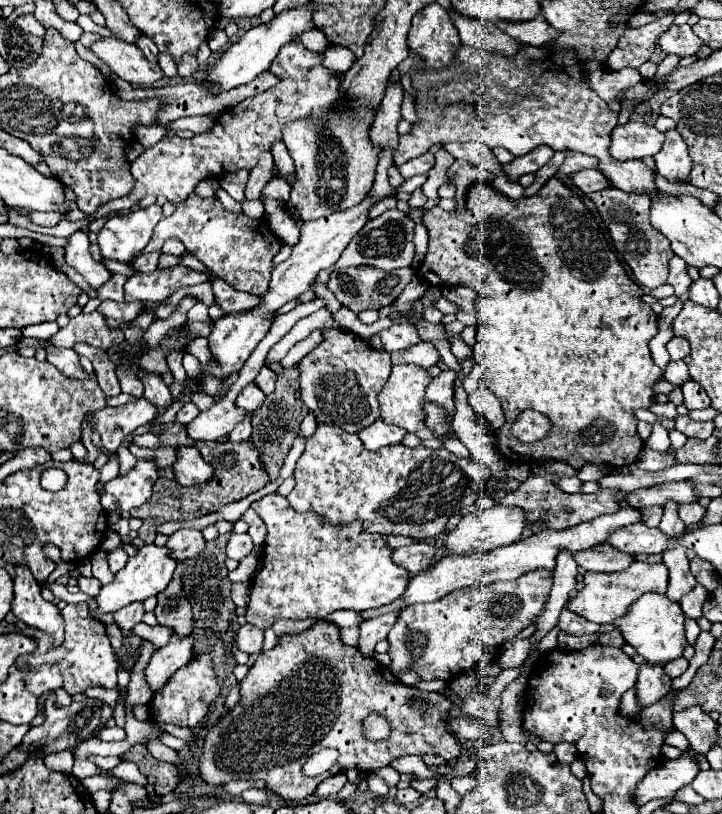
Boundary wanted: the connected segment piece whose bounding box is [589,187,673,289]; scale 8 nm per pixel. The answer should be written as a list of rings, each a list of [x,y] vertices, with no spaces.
[[[615,187],[597,191],[589,195],[605,225],[609,227],[609,233],[615,241],[617,251],[623,255],[627,265],[633,269],[633,275],[639,285],[647,289],[655,289],[667,281],[669,275],[669,257],[673,257],[673,249],[669,247],[669,239],[665,239],[655,227],[651,227],[649,211],[651,211],[651,199],[647,195],[633,195],[625,191],[617,191]]]

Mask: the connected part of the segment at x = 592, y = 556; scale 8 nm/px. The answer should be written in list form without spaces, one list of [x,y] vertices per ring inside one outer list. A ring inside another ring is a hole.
[[[601,543],[601,547],[591,547],[589,551],[579,551],[575,559],[583,571],[597,571],[597,573],[623,571],[633,561],[631,555],[613,549],[609,543]]]

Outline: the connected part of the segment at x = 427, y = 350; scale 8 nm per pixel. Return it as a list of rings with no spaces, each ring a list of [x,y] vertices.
[[[421,341],[413,347],[407,347],[405,351],[393,351],[391,353],[391,363],[393,365],[417,365],[423,369],[429,369],[439,361],[439,351],[435,349],[433,343]]]

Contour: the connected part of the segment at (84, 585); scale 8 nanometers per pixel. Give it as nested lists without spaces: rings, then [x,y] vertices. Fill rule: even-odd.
[[[79,577],[79,589],[81,589],[83,593],[87,593],[87,595],[97,595],[97,591],[101,591],[101,583],[99,583],[99,579],[95,579],[95,577],[91,577],[91,579]]]

